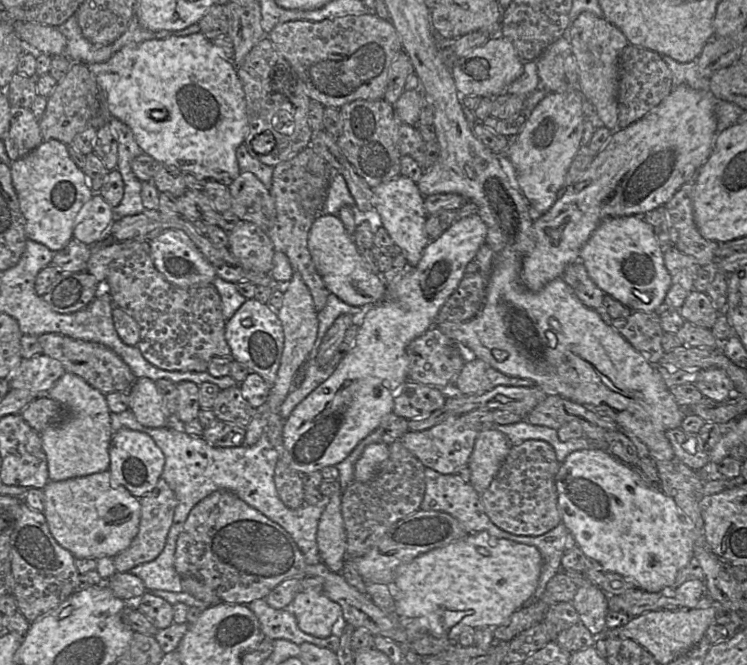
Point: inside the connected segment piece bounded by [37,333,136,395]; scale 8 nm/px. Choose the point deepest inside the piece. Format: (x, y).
(98, 365)

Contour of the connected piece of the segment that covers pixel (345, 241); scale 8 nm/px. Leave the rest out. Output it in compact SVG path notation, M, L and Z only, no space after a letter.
M319 214L314 219L309 230L308 249L326 288L342 301L361 307L377 305L385 299L387 287L380 271L374 274L365 267L353 237L346 232L338 216Z

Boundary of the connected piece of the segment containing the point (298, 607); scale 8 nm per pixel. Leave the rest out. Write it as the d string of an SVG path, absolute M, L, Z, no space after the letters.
M313 589L298 591L290 610L302 631L320 638L329 637L334 623L343 616L342 607L337 602Z

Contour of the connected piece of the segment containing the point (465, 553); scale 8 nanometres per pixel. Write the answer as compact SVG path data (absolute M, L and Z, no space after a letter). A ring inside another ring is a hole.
M481 531L468 533L448 545L430 550L402 564L396 570L393 583L387 585L393 589L395 613L398 616L422 619L428 624L431 635L457 642L465 627L490 627L493 630L501 626L533 596L542 566L543 558L535 546L498 539L487 531Z

